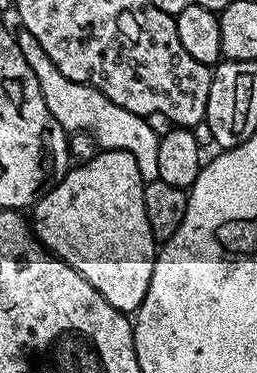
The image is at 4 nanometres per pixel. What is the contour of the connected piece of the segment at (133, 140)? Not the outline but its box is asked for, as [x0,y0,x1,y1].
[16,30,160,181]

